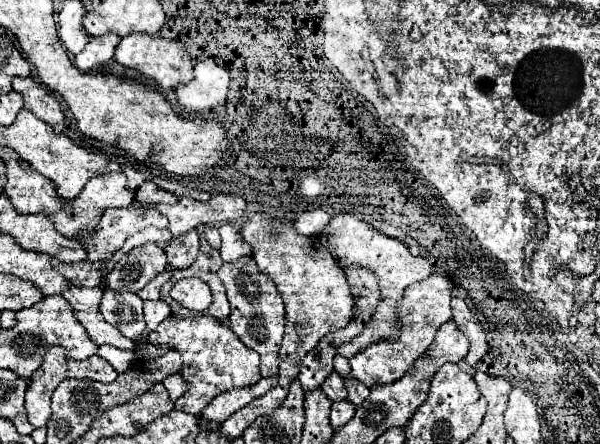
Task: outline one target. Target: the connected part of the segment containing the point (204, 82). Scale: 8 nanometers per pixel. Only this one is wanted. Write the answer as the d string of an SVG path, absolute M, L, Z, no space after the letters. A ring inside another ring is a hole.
M202 60L194 66L194 78L176 88L178 102L186 112L210 110L226 102L230 76L214 60Z

